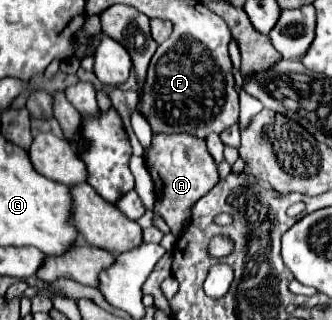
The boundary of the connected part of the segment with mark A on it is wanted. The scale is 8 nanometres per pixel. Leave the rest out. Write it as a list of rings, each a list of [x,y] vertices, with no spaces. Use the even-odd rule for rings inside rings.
[[[153,136],[153,144],[145,154],[145,166],[155,182],[157,200],[153,212],[169,224],[175,238],[183,236],[191,220],[191,208],[219,182],[217,166],[205,148],[205,142],[195,140],[193,136]]]

